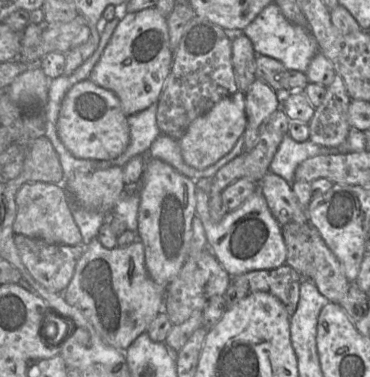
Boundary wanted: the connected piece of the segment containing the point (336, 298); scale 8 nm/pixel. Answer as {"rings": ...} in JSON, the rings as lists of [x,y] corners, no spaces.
{"rings":[[[289,222],[281,226],[281,231],[287,249],[286,264],[295,269],[303,279],[312,281],[329,302],[340,303],[351,282],[345,276],[339,260],[326,245],[318,230],[310,222],[302,224]]]}

